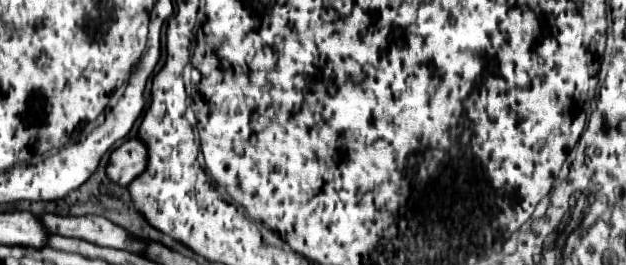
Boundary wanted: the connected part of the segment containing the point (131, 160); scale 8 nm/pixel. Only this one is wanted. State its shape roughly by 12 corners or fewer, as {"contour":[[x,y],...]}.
{"contour":[[133,137],[111,153],[105,171],[127,187],[145,171],[147,149]]}

